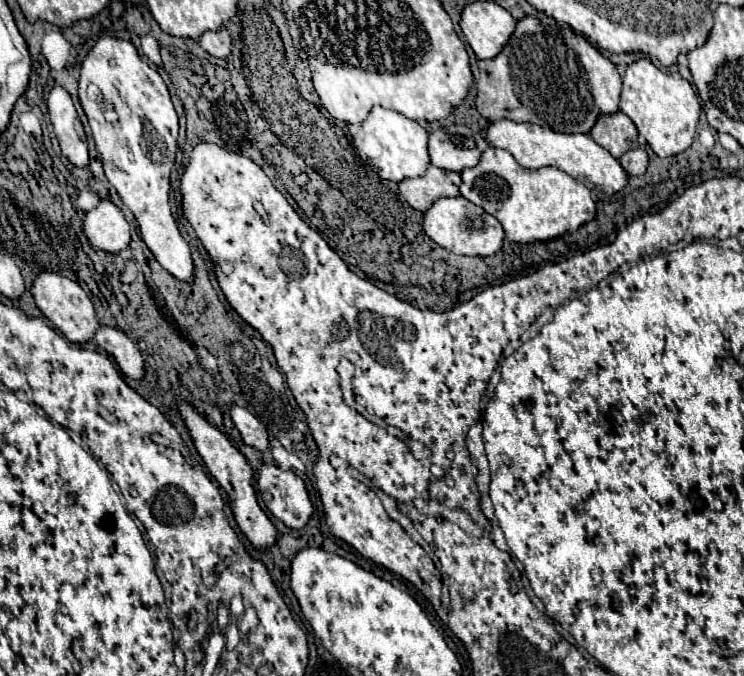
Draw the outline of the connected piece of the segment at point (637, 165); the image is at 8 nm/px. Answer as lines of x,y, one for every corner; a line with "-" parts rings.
641,147
631,149
619,159
619,163
629,175
643,175
647,171
647,153

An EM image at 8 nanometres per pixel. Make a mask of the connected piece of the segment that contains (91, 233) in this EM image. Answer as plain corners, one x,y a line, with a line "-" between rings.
107,199
99,201
99,205
85,215
83,231
95,249
107,253
119,253
131,243
129,223
125,221
121,209

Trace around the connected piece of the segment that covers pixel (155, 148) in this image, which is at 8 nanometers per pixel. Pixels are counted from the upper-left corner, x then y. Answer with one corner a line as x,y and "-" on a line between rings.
101,37
81,67
79,99
89,119
109,183
135,215
145,245
175,279
193,283
195,265
169,205
169,175
177,153
177,113
161,75
137,53
133,43

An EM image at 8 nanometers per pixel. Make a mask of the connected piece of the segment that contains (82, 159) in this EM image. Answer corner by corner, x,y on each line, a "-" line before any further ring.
55,87
47,99
49,117
55,127
55,135
61,145
61,153
77,167
89,165
87,137
81,119
73,107
69,93
63,87

